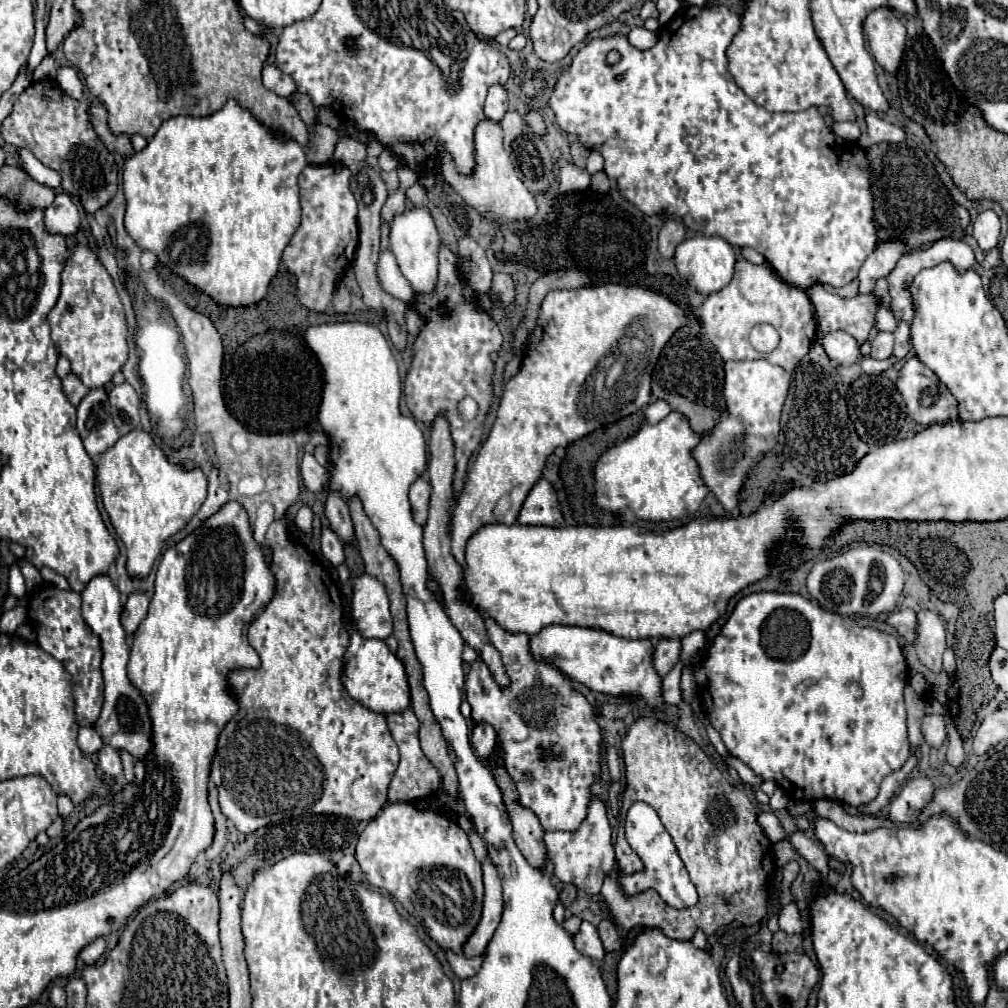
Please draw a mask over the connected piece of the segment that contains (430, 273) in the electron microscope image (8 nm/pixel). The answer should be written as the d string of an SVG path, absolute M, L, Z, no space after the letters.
M414 206L410 210L394 214L390 220L390 250L394 252L402 274L418 292L432 292L438 274L438 246L440 236L436 232L432 214L426 206Z

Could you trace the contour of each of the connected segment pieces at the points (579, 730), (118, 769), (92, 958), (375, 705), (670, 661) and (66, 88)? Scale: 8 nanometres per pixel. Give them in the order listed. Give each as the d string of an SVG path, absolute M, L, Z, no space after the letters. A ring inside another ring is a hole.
M486 618L484 624L488 626L492 646L502 656L510 684L496 686L492 672L478 656L466 676L466 698L472 706L472 722L494 726L502 744L496 758L500 758L508 774L512 774L520 802L540 818L540 826L546 832L578 830L588 814L590 788L602 768L604 744L598 714L586 696L578 692L552 662L534 660L526 634L506 632L492 618Z
M108 744L98 752L98 764L100 764L100 768L102 768L102 772L104 772L106 776L120 778L120 776L124 774L120 754L118 754L112 746L108 746Z
M96 938L94 942L90 942L86 948L82 948L80 950L80 960L84 962L84 964L94 964L102 954L104 954L104 950L106 950L106 940L104 938Z
M354 624L350 632L350 644L344 654L342 684L354 700L358 700L360 704L364 704L368 710L374 712L392 714L402 712L404 708L410 706L410 690L404 674L404 664L388 650L384 640L368 640L360 636Z
M662 638L656 642L654 646L654 668L658 670L660 676L666 676L674 664L680 660L680 652L682 652L682 644L680 638Z
M60 68L56 82L62 88L62 92L68 94L70 98L76 98L76 100L82 98L82 83L78 71L74 68Z

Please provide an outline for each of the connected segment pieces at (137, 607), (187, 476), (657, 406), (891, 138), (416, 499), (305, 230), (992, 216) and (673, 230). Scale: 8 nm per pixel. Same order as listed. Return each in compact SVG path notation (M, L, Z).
M132 592L128 596L126 606L122 610L122 626L130 636L136 632L136 628L144 620L144 616L148 612L148 604L150 604L150 600L144 592Z
M144 430L128 432L100 456L96 480L104 510L128 550L126 568L138 578L150 574L164 542L198 512L208 490L208 478L200 466L184 468L170 462Z
M656 400L656 402L648 404L648 408L644 412L644 418L646 418L648 424L658 424L668 412L670 412L670 406L664 400Z
M864 110L866 114L866 124L868 124L868 130L866 134L860 136L860 146L862 148L870 148L874 144L880 144L880 142L902 142L904 140L904 130L882 120L876 112L872 110Z
M418 478L412 486L410 486L410 506L412 506L412 514L414 514L414 522L424 526L426 518L428 518L428 502L430 502L430 494L432 494L432 486Z
M332 162L326 166L306 166L300 174L300 204L302 204L302 222L288 242L282 260L286 268L296 276L296 294L298 300L312 312L326 312L332 306L332 294L336 280L350 266L350 252L346 248L350 242L358 242L358 224L356 224L356 200L350 192L350 170Z
M984 210L978 214L978 218L972 224L972 236L976 238L982 250L992 250L994 246L998 246L1000 220L994 210Z
M670 220L658 234L658 252L662 258L672 258L676 246L686 238L686 228L678 220Z

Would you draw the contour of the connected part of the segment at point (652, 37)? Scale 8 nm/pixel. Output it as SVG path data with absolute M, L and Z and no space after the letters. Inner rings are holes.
M636 26L636 28L632 28L630 34L628 34L628 42L630 42L632 46L640 48L640 50L652 48L652 46L656 44L656 32L650 32L650 30L646 30L646 28Z

